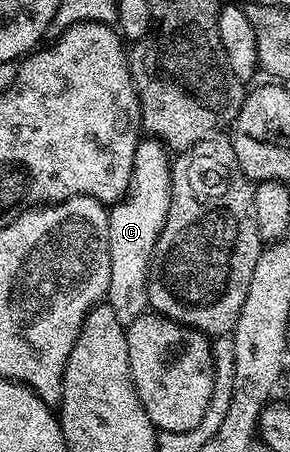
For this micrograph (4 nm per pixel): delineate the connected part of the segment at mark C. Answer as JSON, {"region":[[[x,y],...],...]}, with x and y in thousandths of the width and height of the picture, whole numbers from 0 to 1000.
{"region":[[[531,305],[483,308],[472,332],[459,341],[459,376],[438,429],[400,451],[379,454],[369,471],[376,500],[376,633],[362,670],[390,677],[390,695],[403,695],[403,712],[424,719],[455,717],[466,706],[510,688],[507,600],[528,562],[528,544],[541,544],[541,527],[569,500],[569,482],[583,473],[590,445],[590,358],[593,347],[555,312]]]}

